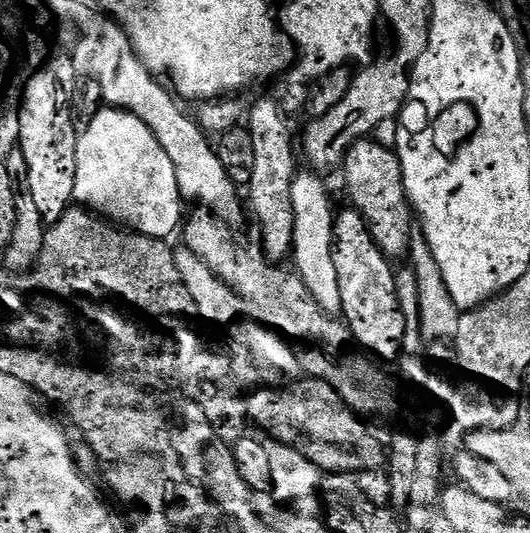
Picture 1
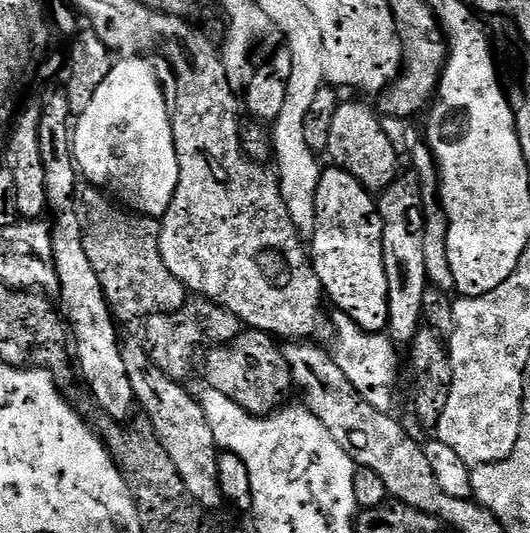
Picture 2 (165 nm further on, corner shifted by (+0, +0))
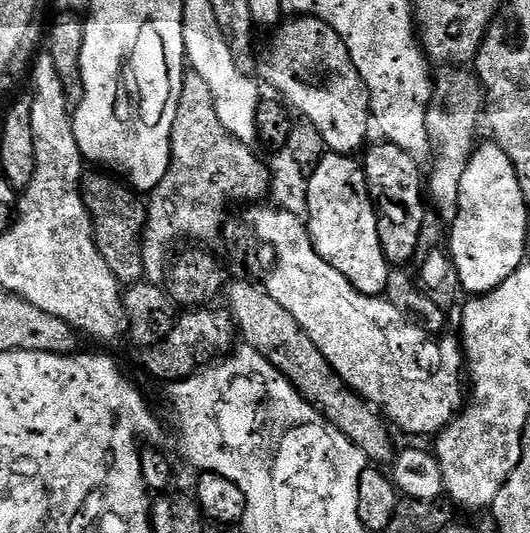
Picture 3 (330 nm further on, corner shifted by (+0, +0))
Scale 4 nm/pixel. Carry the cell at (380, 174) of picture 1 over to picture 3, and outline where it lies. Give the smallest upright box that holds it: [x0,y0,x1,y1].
[259,15,372,156]

